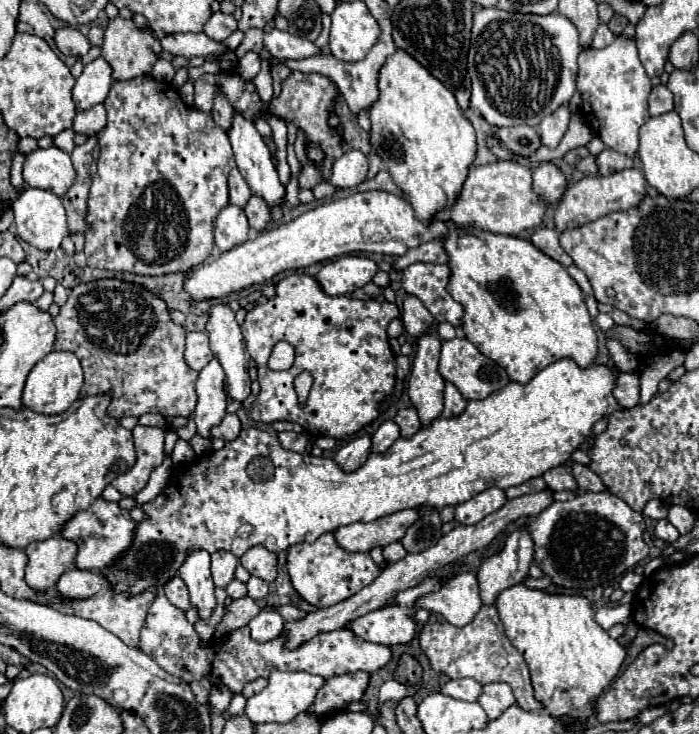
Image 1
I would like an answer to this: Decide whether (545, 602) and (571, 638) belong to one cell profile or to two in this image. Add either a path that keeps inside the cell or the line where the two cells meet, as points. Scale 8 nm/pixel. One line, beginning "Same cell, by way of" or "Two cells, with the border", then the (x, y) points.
Same cell, by way of (553, 613)

